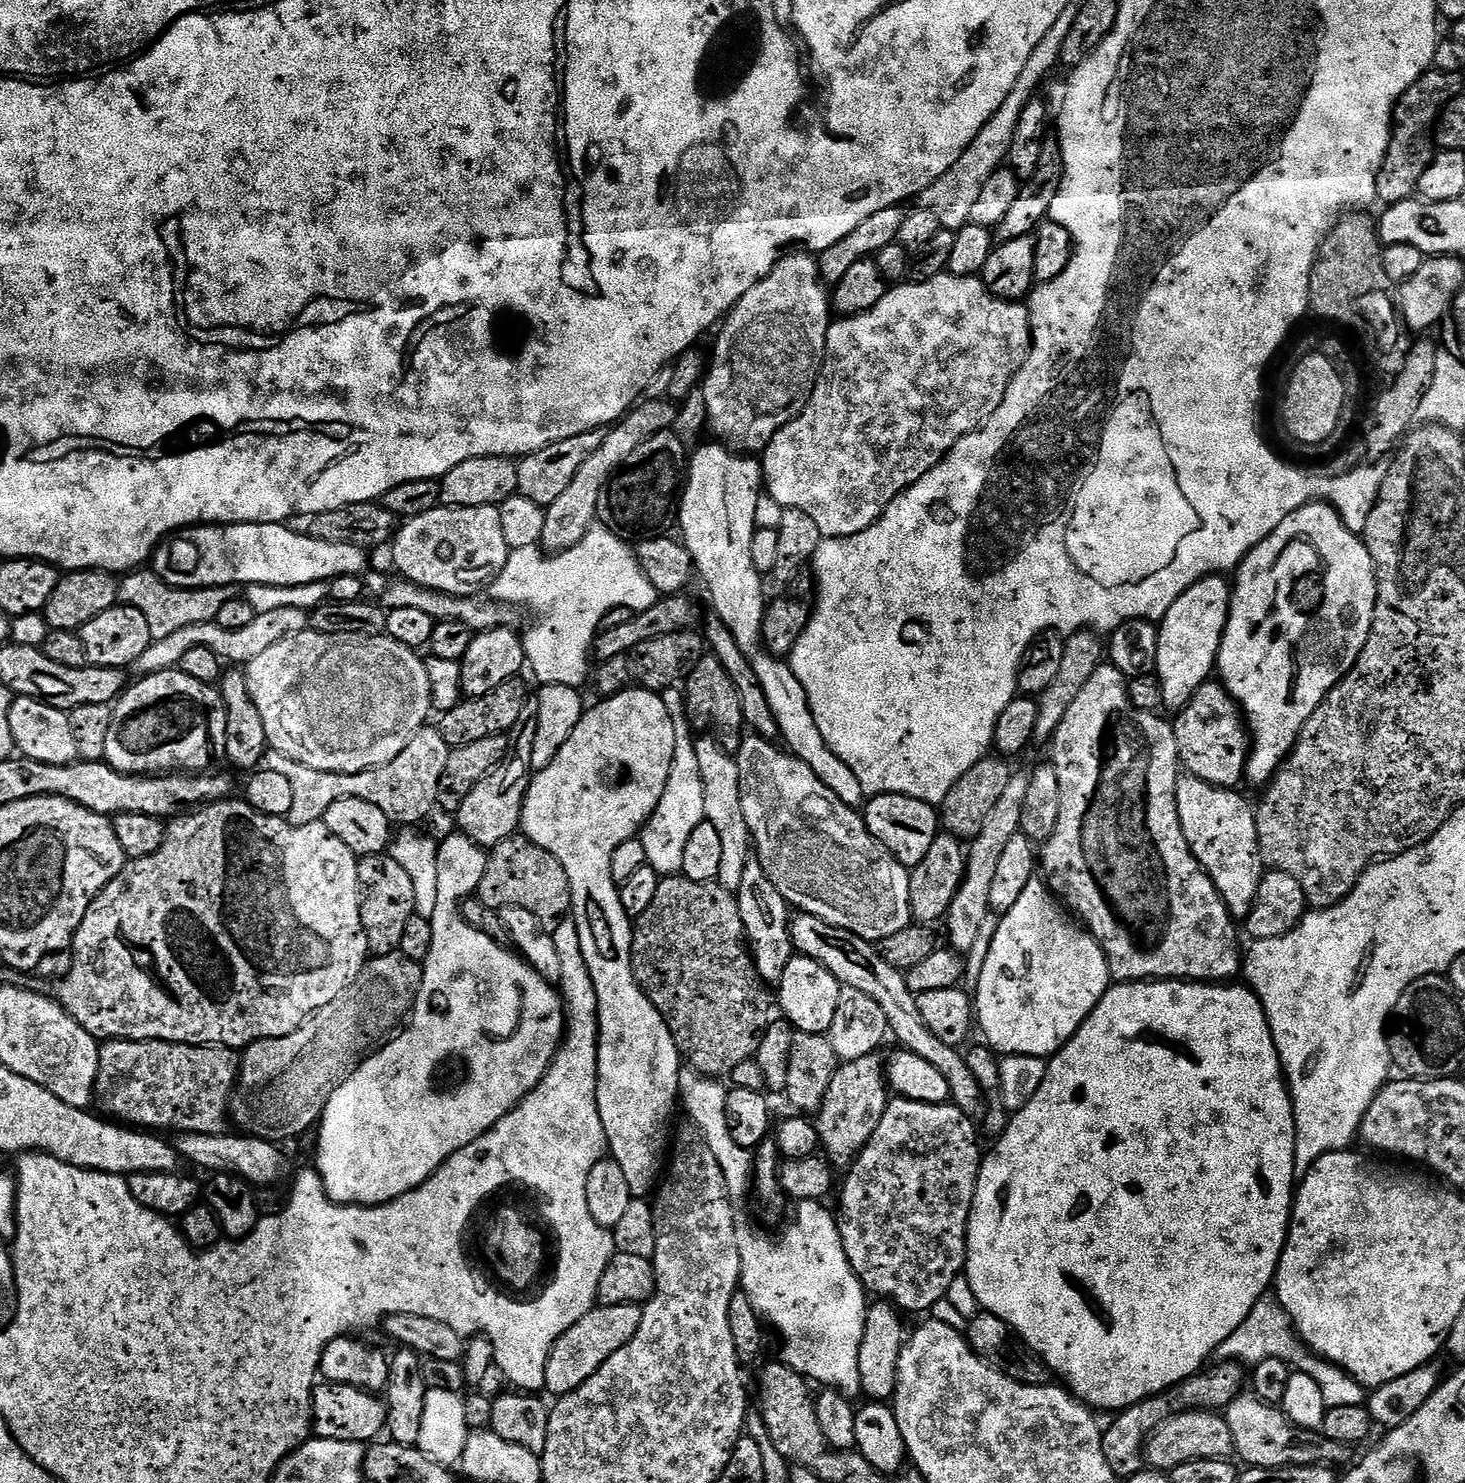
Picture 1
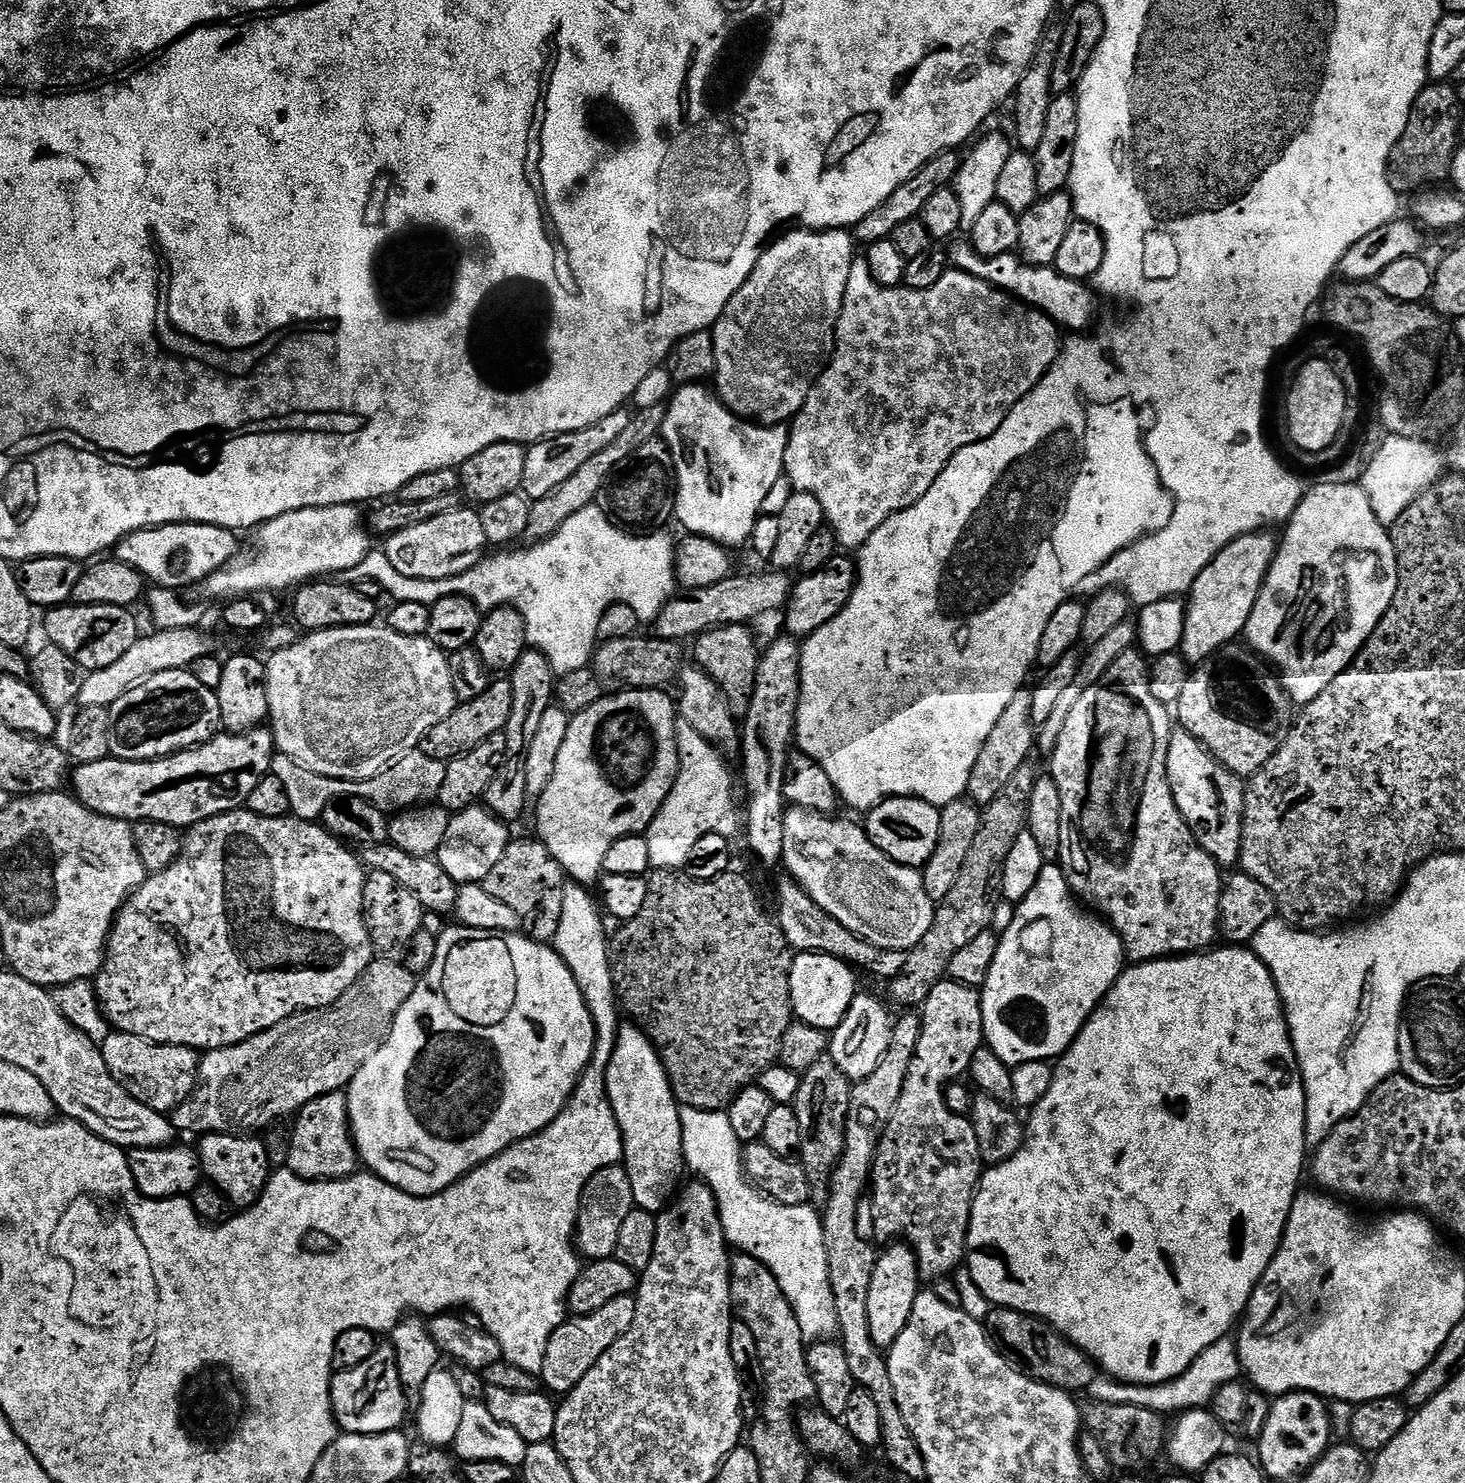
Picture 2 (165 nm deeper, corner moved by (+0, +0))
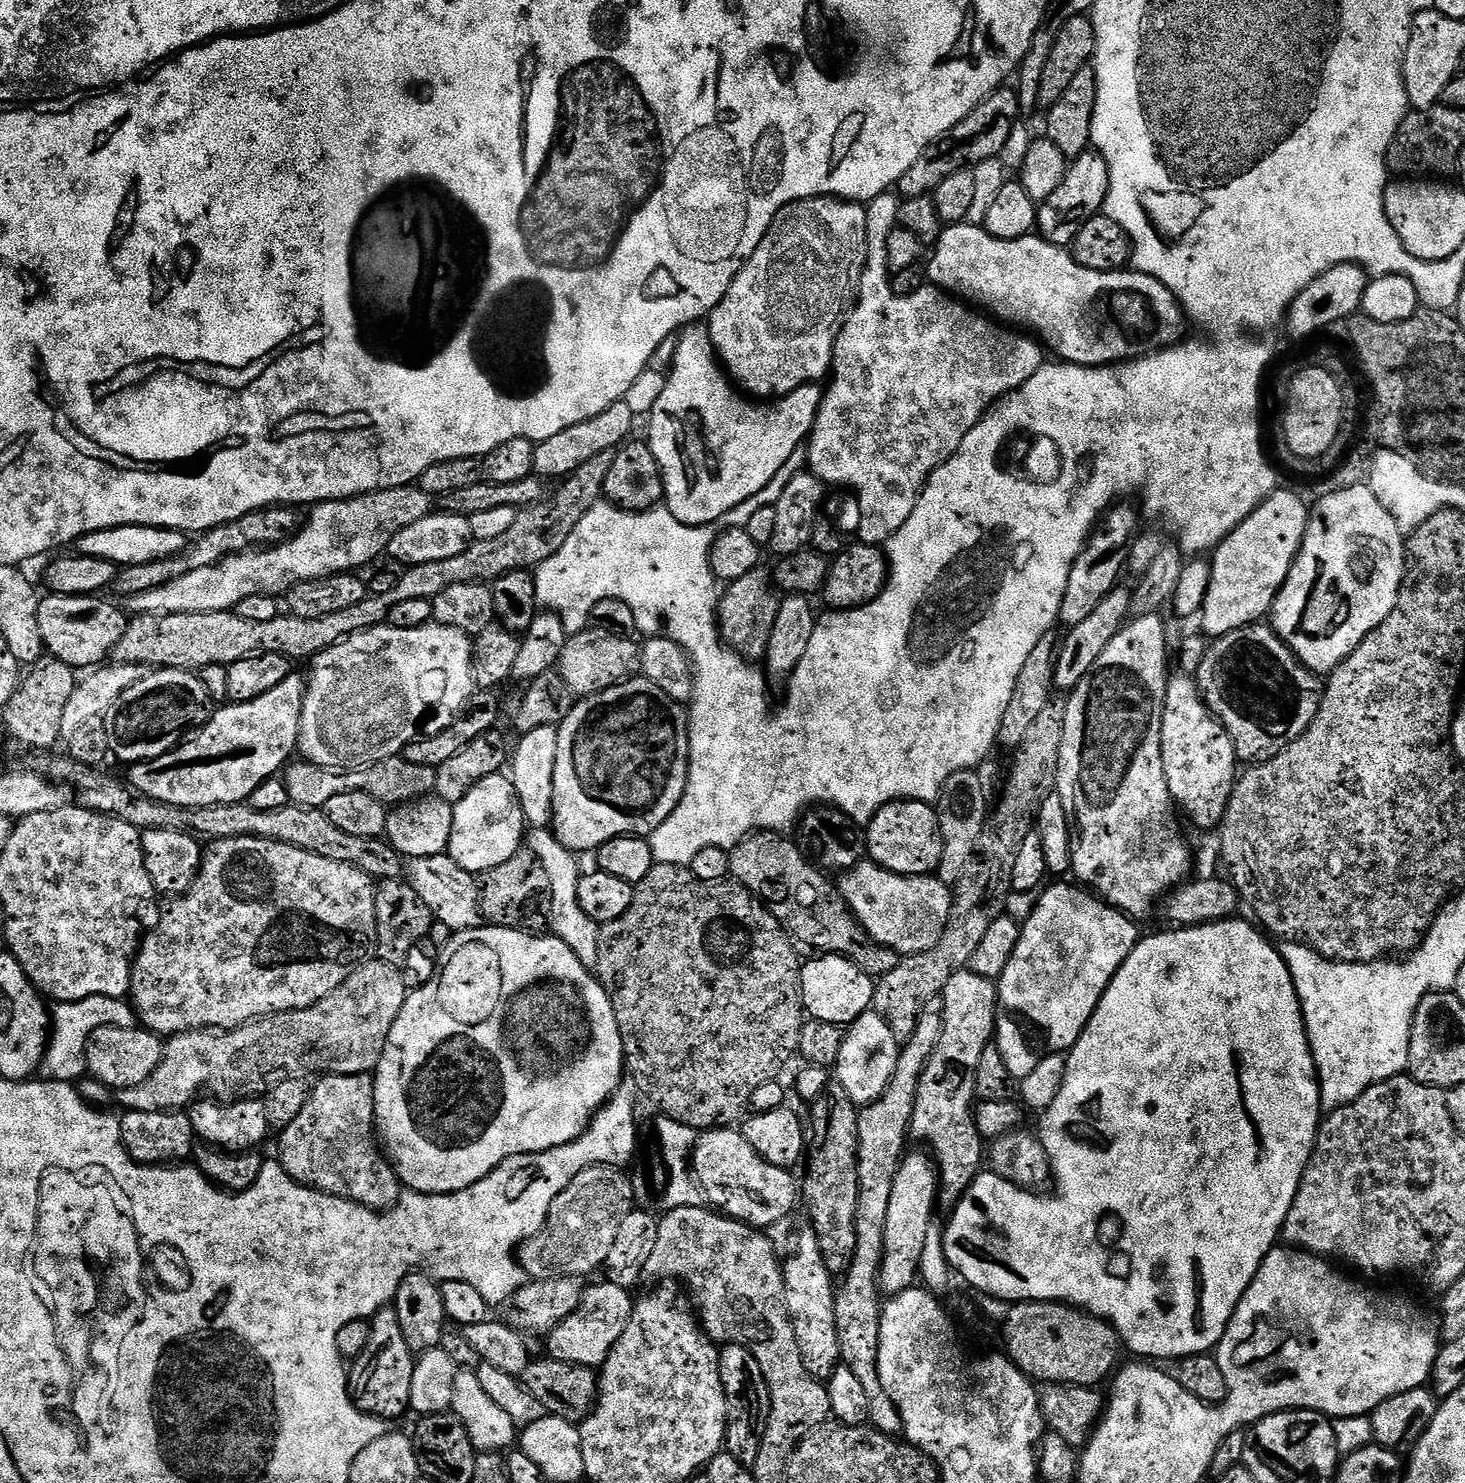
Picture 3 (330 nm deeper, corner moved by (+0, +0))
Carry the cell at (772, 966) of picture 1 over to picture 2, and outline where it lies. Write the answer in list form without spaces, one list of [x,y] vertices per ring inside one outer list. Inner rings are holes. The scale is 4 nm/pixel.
[[[784,634],[767,649],[763,649],[756,675],[754,694],[750,698],[750,710],[742,718],[740,752],[744,756],[744,792],[748,795],[748,816],[743,817],[742,832],[748,835],[748,848],[765,864],[772,868],[784,858],[786,842],[786,824],[784,814],[786,805],[782,794],[782,782],[786,774],[786,762],[789,752],[794,748],[796,734],[796,715],[800,705],[800,649],[801,645],[793,637]]]

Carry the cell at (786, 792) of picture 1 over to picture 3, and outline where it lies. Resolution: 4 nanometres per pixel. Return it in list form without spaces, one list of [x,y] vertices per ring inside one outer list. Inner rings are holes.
[[[865,862],[839,877],[838,887],[857,922],[880,944],[901,954],[925,952],[942,938],[952,913],[953,889],[935,875],[903,876]]]

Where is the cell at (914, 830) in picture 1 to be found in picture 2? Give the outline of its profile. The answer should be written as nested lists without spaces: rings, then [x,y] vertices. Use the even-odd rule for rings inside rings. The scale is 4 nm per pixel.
[[[890,796],[867,813],[866,820],[870,842],[874,842],[874,846],[878,846],[882,854],[886,854],[903,868],[923,869],[930,854],[934,854],[934,846],[938,846],[940,809],[924,800],[917,800],[914,796]]]

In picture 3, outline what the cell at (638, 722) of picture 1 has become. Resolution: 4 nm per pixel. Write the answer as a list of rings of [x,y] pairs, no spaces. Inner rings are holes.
[[[643,678],[627,680],[624,684],[614,686],[605,692],[599,692],[596,696],[585,696],[577,704],[572,707],[572,713],[568,715],[558,726],[558,762],[554,762],[554,802],[552,803],[552,823],[551,827],[556,833],[556,837],[565,844],[565,846],[573,853],[580,852],[591,853],[593,850],[600,848],[607,840],[613,840],[619,836],[642,836],[651,837],[654,830],[658,830],[658,826],[662,826],[662,822],[666,822],[666,818],[670,818],[670,814],[674,814],[674,810],[678,806],[678,802],[682,802],[682,794],[686,790],[686,782],[688,781],[688,712],[685,705],[679,704],[674,698],[670,698],[670,694],[666,694],[666,690],[658,690],[658,686],[654,682]]]

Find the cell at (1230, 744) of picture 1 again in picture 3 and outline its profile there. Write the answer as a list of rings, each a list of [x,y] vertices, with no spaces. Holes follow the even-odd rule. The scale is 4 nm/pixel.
[[[1271,623],[1248,624],[1215,637],[1195,674],[1200,697],[1234,742],[1241,765],[1270,762],[1289,748],[1314,722],[1322,695],[1322,680],[1282,642]]]

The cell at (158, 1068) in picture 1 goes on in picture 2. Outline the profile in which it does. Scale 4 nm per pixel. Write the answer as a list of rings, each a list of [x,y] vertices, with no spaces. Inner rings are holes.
[[[112,1030],[99,1050],[104,1056],[108,1073],[138,1102],[150,1106],[154,1110],[171,1114],[189,1094],[196,1089],[196,1076],[200,1073],[201,1053],[195,1048],[187,1048],[181,1044],[155,1044],[146,1038],[138,1038],[134,1034]]]

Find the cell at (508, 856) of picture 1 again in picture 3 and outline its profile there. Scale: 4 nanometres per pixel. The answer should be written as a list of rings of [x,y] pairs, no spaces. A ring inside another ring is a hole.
[[[517,852],[514,858],[502,862],[502,866],[494,866],[483,873],[478,883],[480,914],[489,925],[533,934],[543,933],[551,925],[554,890],[542,862],[532,852]]]

